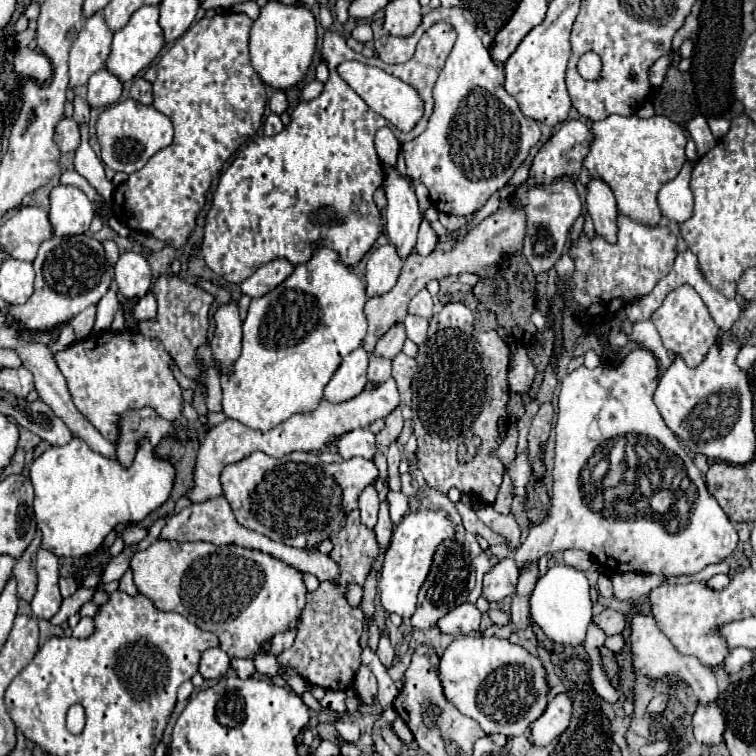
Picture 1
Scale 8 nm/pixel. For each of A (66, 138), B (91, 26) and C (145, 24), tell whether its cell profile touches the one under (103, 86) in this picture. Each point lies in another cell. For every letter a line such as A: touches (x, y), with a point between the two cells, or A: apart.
A: apart
B: touches (94, 73)
C: touches (113, 74)

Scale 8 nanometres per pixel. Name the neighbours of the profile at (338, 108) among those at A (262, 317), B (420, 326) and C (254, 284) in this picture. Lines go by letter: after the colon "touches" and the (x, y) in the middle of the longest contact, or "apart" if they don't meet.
A: touches (331, 249)
B: apart
C: touches (264, 263)

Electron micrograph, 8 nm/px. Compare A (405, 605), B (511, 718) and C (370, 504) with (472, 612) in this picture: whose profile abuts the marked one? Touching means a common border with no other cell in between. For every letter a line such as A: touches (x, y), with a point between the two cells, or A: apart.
A: apart
B: touches (467, 634)
C: apart

